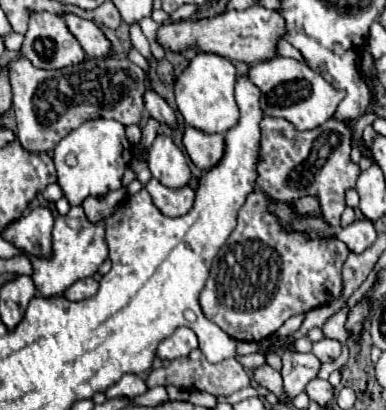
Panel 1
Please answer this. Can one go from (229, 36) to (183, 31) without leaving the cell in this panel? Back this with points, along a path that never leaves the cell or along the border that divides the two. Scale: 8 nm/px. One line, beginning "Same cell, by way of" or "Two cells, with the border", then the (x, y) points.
Same cell, by way of (206, 32)

